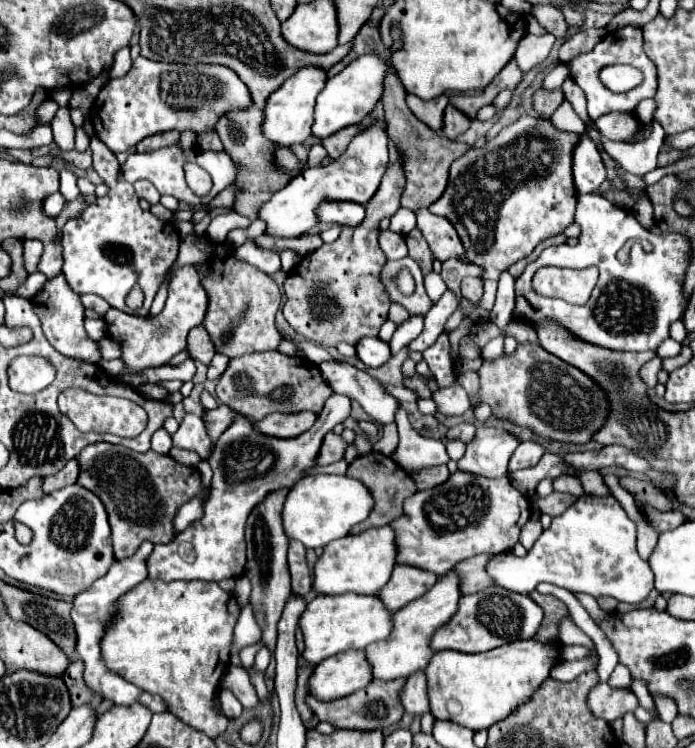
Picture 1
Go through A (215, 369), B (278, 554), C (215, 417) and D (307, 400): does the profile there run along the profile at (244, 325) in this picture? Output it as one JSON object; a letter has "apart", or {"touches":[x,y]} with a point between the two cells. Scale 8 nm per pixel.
{"A":{"touches":[224,353]},"B":"apart","C":"apart","D":{"touches":[253,352]}}

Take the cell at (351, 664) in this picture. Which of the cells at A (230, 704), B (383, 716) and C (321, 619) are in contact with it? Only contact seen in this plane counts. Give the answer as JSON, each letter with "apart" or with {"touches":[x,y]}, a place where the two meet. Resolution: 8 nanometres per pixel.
{"A":"apart","B":{"touches":[338,698]},"C":{"touches":[337,654]}}

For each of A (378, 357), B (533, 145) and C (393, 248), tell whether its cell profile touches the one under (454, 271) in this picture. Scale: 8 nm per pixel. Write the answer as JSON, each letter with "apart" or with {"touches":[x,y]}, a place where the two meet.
{"A":"apart","B":{"touches":[478,267]},"C":"apart"}

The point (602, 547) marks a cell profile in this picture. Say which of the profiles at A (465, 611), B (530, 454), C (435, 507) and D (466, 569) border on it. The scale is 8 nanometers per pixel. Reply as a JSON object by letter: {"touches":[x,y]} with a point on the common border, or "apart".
{"A":{"touches":[509,589]},"B":"apart","C":{"touches":[502,552]},"D":{"touches":[488,573]}}

